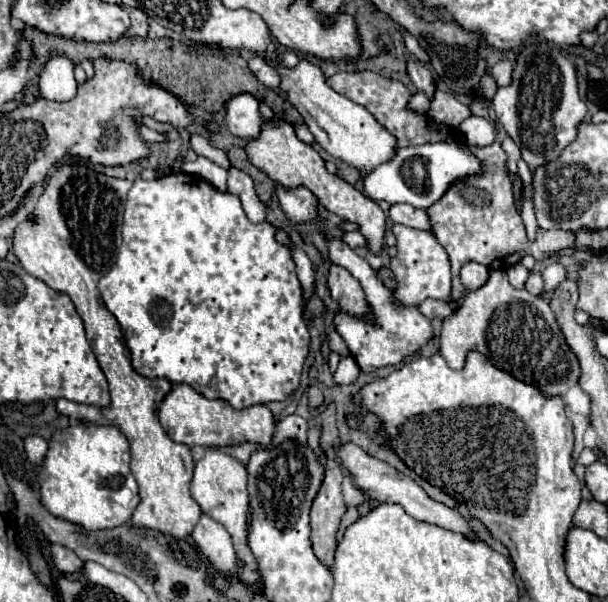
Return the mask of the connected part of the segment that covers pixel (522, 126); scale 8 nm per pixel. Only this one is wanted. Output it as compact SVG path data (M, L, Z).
M530 38L512 72L512 84L498 88L492 98L498 124L504 126L508 136L522 152L522 160L530 166L542 166L560 156L560 152L574 140L576 126L586 116L586 104L578 96L578 68L548 40Z

